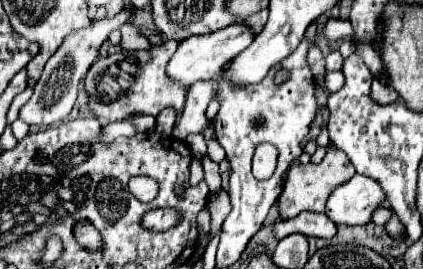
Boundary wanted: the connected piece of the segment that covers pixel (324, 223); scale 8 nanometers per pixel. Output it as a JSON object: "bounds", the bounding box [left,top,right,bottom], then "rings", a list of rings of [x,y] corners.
{"bounds":[272,213,338,241],"rings":[[[302,213],[296,219],[290,219],[286,223],[278,221],[272,227],[272,235],[278,241],[292,233],[300,233],[306,237],[318,237],[318,239],[332,239],[336,231],[338,231],[336,223],[332,223],[324,213]]]}

